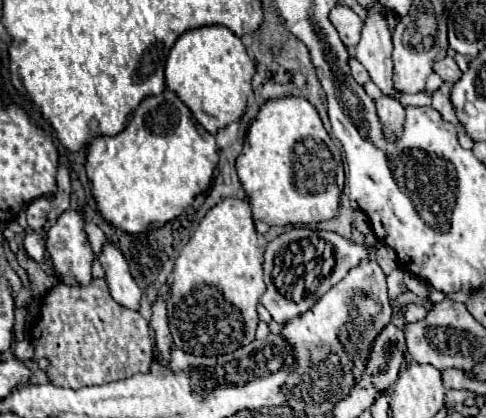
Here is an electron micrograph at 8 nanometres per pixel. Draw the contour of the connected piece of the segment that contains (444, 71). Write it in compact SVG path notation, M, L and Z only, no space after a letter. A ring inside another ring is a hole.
M445 57L443 61L437 61L433 65L433 71L443 79L443 81L449 81L449 83L455 83L459 77L461 77L461 69L457 67L457 63L453 61L453 57Z

